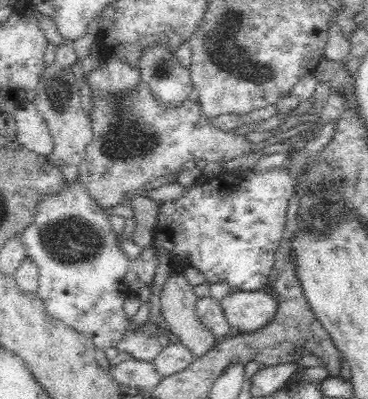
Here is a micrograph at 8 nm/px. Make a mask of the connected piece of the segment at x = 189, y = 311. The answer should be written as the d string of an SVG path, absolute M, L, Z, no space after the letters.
M169 272L169 276L161 290L160 305L162 317L170 325L171 333L179 337L180 343L190 350L194 359L198 359L198 357L202 357L202 355L206 355L208 351L214 349L217 342L212 332L200 323L195 308L198 297L194 293L194 286L188 282L186 276L181 272Z

